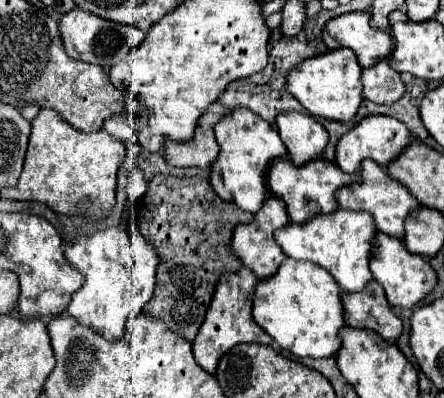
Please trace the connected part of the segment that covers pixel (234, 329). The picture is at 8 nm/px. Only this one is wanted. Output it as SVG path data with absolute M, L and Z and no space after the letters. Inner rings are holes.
M241 267L235 273L221 275L221 279L217 283L217 291L213 293L213 301L211 301L209 311L205 315L205 321L203 321L199 333L193 341L195 361L207 373L215 373L221 355L227 353L237 343L261 343L261 345L273 343L273 339L269 339L269 335L265 335L265 331L261 331L261 327L257 327L257 323L253 323L253 315L251 315L253 291L255 291L255 285L259 281L261 279L253 277L247 267Z

